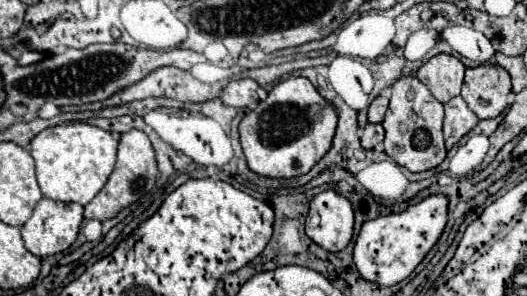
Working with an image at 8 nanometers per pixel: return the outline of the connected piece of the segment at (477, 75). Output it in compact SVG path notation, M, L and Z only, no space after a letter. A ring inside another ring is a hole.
M484 64L466 70L460 96L478 118L496 118L502 110L506 110L510 92L510 74L498 64Z

